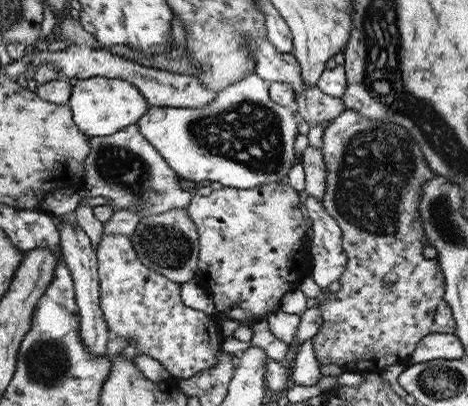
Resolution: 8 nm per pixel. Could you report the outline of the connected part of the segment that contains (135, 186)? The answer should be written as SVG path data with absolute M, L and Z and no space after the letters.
M137 123L126 126L120 132L109 136L92 137L92 152L84 159L84 185L73 192L57 191L47 194L42 203L42 211L47 215L73 214L82 198L107 197L111 199L109 206L114 211L127 208L143 217L159 214L173 208L187 208L196 195L187 193L178 184L179 177L167 164L163 155L149 143L145 135L139 131Z

